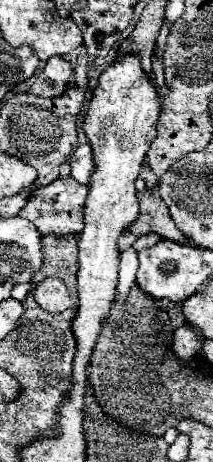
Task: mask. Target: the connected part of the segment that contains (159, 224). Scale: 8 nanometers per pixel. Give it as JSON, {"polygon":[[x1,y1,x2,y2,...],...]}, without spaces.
{"polygon":[[154,186,152,190,138,192,136,196,140,202,140,214,138,214,134,226,130,226,130,230,122,236,122,242,118,242,120,250,128,250,136,238,140,238,148,232,154,232,164,240,194,246,194,242,190,242,174,224,170,212,168,212,168,206,164,204,164,200,158,194,158,186]]}

